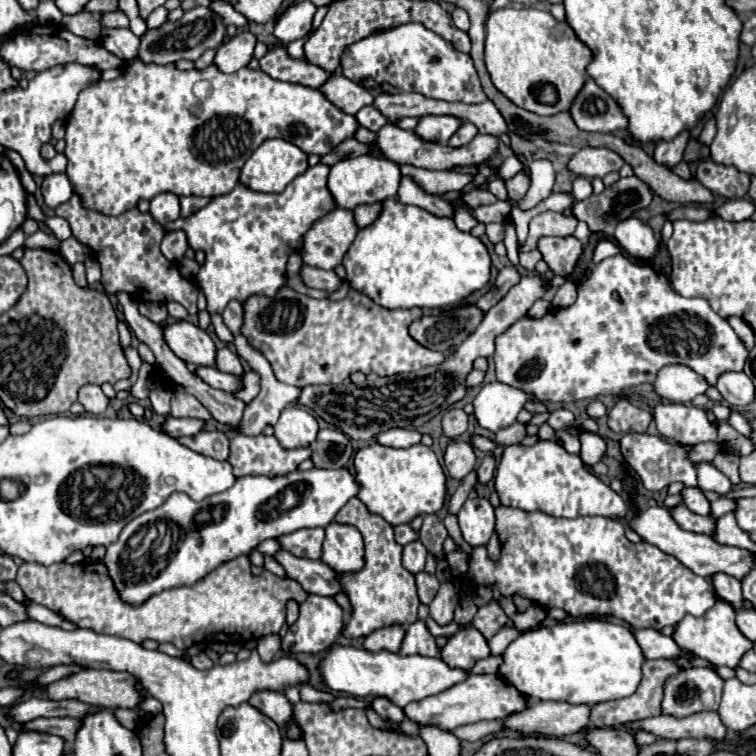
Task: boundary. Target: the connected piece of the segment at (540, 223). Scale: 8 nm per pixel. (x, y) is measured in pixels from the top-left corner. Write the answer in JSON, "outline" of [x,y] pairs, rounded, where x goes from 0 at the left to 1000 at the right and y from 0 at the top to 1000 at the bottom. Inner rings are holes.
{"outline":[[[716,280],[710,283],[700,296],[700,312],[687,325],[687,333],[702,333],[710,331],[710,320],[718,312],[753,312],[761,307],[763,291],[758,286],[747,286],[742,280]]]}

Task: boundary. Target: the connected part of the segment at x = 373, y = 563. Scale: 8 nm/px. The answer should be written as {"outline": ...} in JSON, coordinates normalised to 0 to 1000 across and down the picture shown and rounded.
{"outline":[[[464,659],[446,677],[443,690],[470,696],[483,714],[483,751],[470,759],[451,759],[451,772],[467,799],[467,812],[454,839],[459,844],[475,844],[517,825],[530,825],[530,828],[546,825],[552,820],[552,804],[557,796],[552,791],[549,762],[544,762],[544,757],[538,757],[530,746],[533,722],[522,717],[520,696],[504,683],[488,677],[475,659]]]}

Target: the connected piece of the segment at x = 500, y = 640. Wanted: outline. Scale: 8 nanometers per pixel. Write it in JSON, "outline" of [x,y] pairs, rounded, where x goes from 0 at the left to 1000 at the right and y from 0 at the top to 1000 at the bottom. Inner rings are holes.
{"outline":[[[667,828],[648,847],[646,853],[649,866],[664,866],[676,848],[681,847],[687,840],[693,839],[697,833],[685,833],[681,829]]]}

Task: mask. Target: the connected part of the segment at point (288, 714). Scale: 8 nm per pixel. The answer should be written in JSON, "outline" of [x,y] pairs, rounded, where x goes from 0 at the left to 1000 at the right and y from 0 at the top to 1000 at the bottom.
{"outline":[[[358,913],[337,915],[329,923],[329,931],[337,934],[340,939],[345,939],[351,947],[356,947],[369,960],[369,966],[377,976],[382,976],[382,979],[401,976],[401,966],[390,955],[388,934],[374,915],[358,915]]]}

